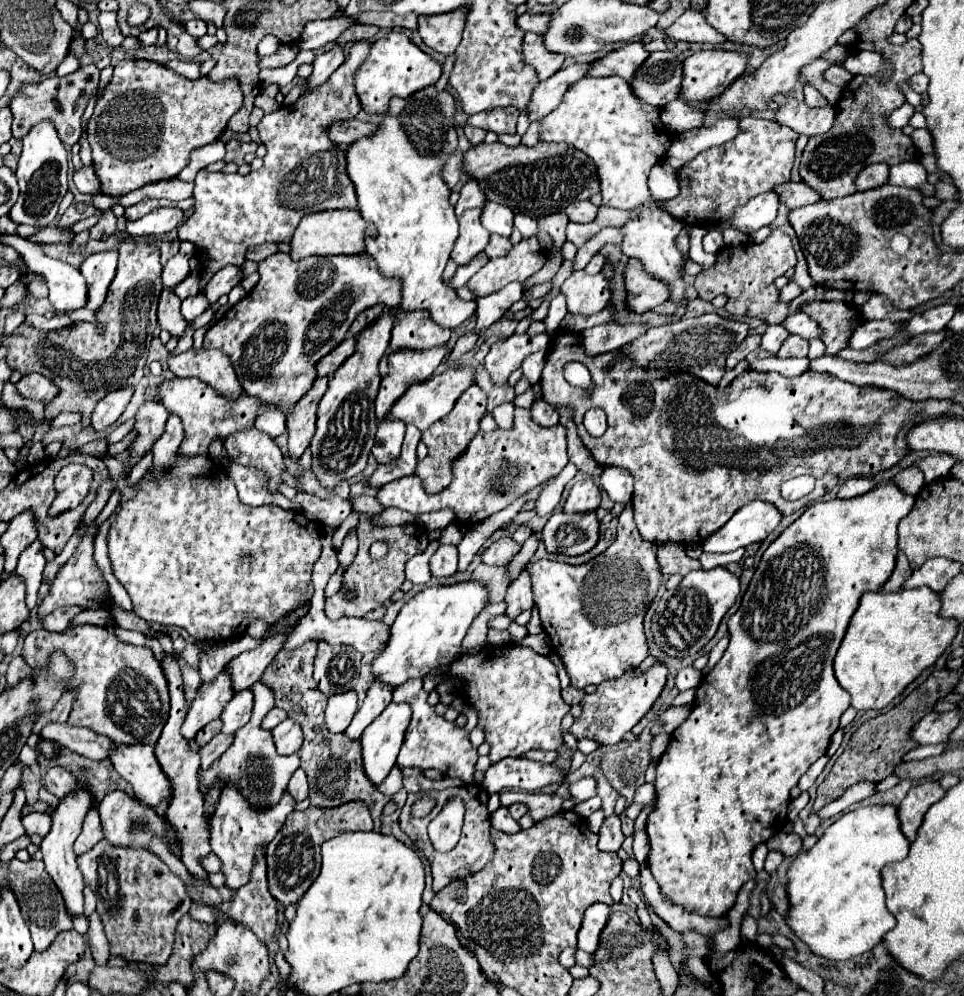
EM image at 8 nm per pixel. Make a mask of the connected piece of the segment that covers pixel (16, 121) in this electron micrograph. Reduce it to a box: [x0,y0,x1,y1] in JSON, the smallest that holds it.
[9,64,99,146]

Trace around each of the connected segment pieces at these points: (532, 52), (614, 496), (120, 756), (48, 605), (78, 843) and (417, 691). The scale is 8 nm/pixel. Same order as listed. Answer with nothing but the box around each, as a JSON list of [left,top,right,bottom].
[[521,32,565,82],[599,468,633,506],[111,746,173,806],[37,528,109,620],[75,806,103,854],[393,680,479,784]]

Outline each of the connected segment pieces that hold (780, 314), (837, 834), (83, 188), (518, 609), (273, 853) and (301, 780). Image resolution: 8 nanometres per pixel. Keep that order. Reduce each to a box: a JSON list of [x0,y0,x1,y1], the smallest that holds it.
[[695,230,797,324],[785,804,909,960],[73,166,100,196],[507,570,533,618],[267,800,373,904],[287,768,309,802]]

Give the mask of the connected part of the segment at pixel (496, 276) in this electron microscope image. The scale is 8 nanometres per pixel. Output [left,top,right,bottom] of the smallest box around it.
[467,238,545,298]

